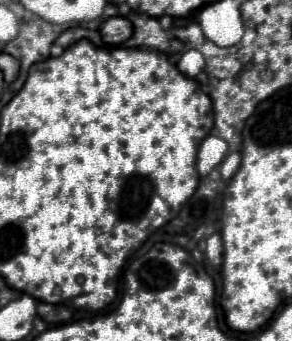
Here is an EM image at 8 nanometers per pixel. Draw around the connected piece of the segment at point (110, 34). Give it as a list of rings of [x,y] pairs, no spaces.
[[[123,16],[107,18],[101,26],[101,36],[107,44],[123,44],[133,36],[133,26]]]

